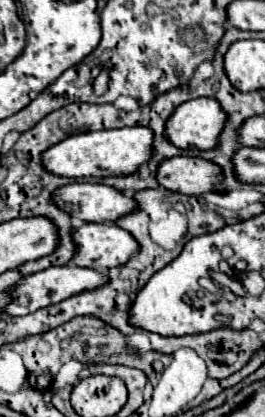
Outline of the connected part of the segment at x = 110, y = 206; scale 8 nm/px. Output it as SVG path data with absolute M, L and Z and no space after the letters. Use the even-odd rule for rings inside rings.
M70 183L58 187L52 193L52 201L70 217L90 223L112 223L136 207L132 197L100 183Z

